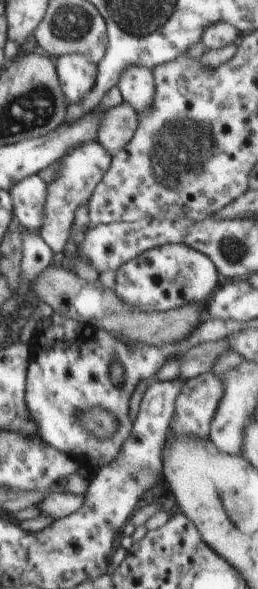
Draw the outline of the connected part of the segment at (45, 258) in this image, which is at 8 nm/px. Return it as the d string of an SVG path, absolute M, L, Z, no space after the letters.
M20 227L20 233L23 240L24 254L24 282L35 279L39 270L51 263L53 250L42 236L30 235L24 228Z

